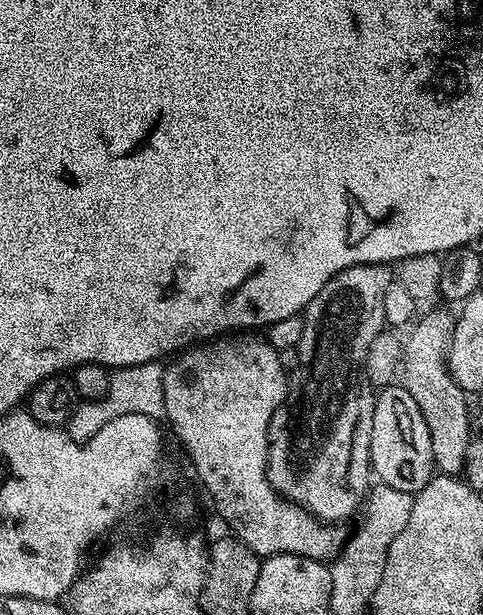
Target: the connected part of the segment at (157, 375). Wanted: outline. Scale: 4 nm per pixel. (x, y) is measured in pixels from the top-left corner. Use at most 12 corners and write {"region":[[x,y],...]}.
{"region":[[162,362],[111,371],[103,399],[80,402],[65,430],[86,445],[109,421],[165,416]]}

